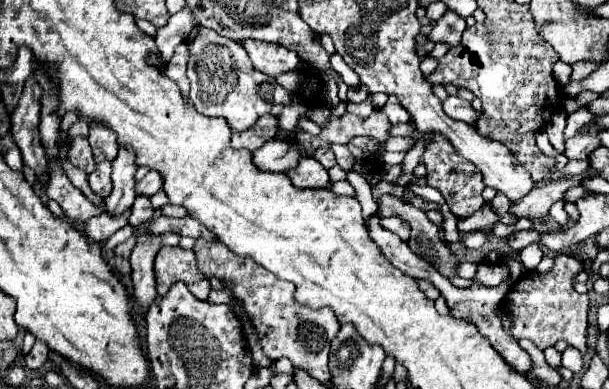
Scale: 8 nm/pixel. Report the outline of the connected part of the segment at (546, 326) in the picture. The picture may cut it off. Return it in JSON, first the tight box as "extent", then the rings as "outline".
{"extent":[504,254,590,354],"outline":[[[558,254],[554,258],[554,266],[550,272],[526,272],[506,294],[504,298],[504,310],[510,314],[514,328],[512,338],[528,338],[532,340],[540,350],[546,350],[548,346],[554,346],[558,340],[566,340],[568,344],[576,346],[582,354],[588,352],[586,338],[588,338],[588,306],[590,298],[588,294],[578,294],[574,290],[574,278],[578,272],[584,270],[584,264],[580,258],[574,258],[570,254]]]}

